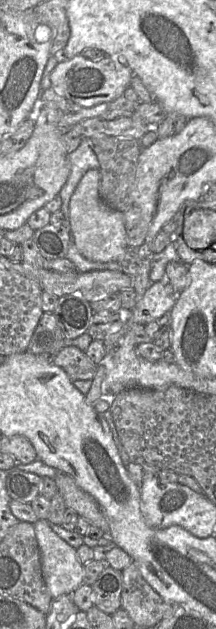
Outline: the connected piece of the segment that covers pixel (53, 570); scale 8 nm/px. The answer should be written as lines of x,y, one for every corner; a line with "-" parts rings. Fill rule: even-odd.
48,520
34,523
35,534
40,549
42,574
53,599
72,594
83,584
84,565
77,551
51,528

